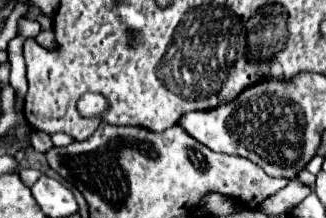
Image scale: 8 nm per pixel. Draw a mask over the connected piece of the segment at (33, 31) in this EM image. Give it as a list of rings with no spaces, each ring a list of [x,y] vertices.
[[[24,16],[19,18],[19,32],[18,35],[24,36],[25,38],[35,38],[39,32],[41,32],[41,26],[38,22],[29,20]]]

